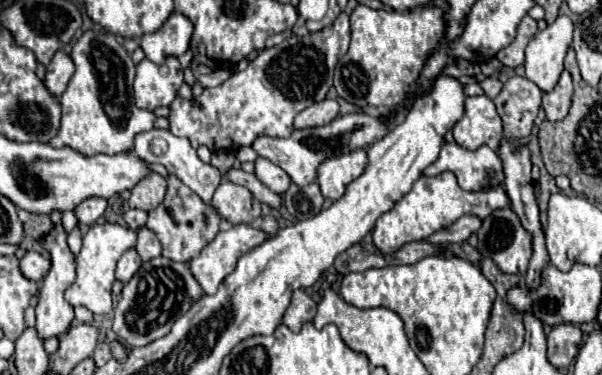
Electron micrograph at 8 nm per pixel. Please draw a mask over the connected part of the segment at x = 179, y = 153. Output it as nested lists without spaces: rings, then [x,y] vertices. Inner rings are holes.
[[[150,129],[150,131],[146,131],[146,133],[138,133],[138,135],[136,135],[134,151],[136,151],[136,155],[138,155],[140,159],[144,159],[146,163],[162,163],[162,165],[168,169],[168,173],[176,175],[184,185],[188,185],[206,205],[212,205],[212,193],[214,193],[216,187],[220,185],[222,175],[220,175],[220,171],[218,171],[214,165],[206,165],[206,163],[202,163],[202,161],[198,159],[198,155],[196,155],[196,151],[192,149],[192,145],[190,145],[188,139],[176,137],[176,135],[172,135],[168,129]],[[156,137],[162,137],[162,139],[168,143],[166,153],[162,153],[162,155],[154,155],[154,153],[150,151],[150,141],[156,139]]]

